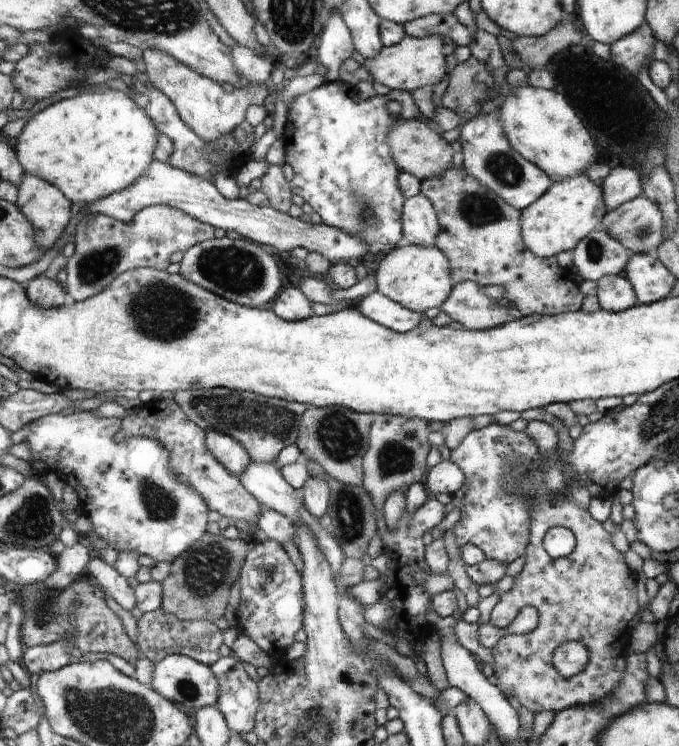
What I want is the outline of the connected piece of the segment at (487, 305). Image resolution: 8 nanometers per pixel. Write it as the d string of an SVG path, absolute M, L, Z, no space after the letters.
M465 281L453 287L452 294L450 294L449 299L440 308L440 311L446 312L452 321L459 322L464 326L464 329L488 331L495 327L502 327L506 322L510 322L510 317L508 316L510 304L502 308L496 306L497 300L486 296L484 285L474 281Z

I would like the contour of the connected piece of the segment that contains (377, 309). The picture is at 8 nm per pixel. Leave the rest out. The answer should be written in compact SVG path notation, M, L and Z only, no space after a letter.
M379 291L360 298L354 305L357 312L396 333L411 332L423 317L389 300Z

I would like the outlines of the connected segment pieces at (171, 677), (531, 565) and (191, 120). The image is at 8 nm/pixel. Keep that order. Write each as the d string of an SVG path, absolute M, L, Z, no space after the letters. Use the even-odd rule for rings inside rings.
M169 655L165 660L155 664L155 671L152 684L153 688L164 699L184 708L195 708L212 706L215 707L218 699L219 687L210 671L210 667L199 664L194 658L185 655Z
M539 468L538 471L532 470L529 473L529 476L527 477L527 480L524 483L519 483L519 484L526 484L526 486L524 486L524 488L526 488L526 490L528 490L528 493L535 494L535 496L533 497L533 512L531 513L531 530L530 530L531 534L530 534L530 538L528 540L528 548L525 552L525 556L527 557L527 560L526 560L526 564L524 564L524 568L523 568L522 572L520 572L518 574L518 576L516 576L517 580L516 580L515 586L508 593L505 593L504 595L500 596L500 601L498 602L498 604L496 604L496 606L494 606L494 609L491 611L490 622L489 622L489 624L492 624L492 626L494 626L494 627L499 627L499 628L504 629L504 628L510 626L510 624L513 622L513 620L517 617L517 615L520 613L522 608L524 608L525 606L531 606L532 608L536 608L536 610L538 611L538 615L540 618L539 618L538 626L536 626L536 629L534 631L532 631L528 634L506 634L500 640L500 642L498 642L498 644L496 644L496 646L494 646L494 648L492 648L492 656L494 657L494 668L495 668L494 675L496 676L497 688L505 696L511 695L512 697L516 698L516 700L518 700L518 702L520 703L520 705L522 705L522 707L528 709L529 711L532 711L534 713L534 715L539 714L540 712L543 712L543 711L551 711L556 714L559 711L565 711L565 709L569 708L569 707L588 707L589 705L592 705L602 699L606 699L607 697L610 697L613 694L614 690L616 690L616 688L621 686L623 677L626 676L626 664L629 664L629 662L627 660L631 654L630 653L630 644L631 644L631 639L632 639L632 626L630 626L630 622L632 622L632 620L634 620L634 616L636 616L636 612L638 612L638 610L640 610L640 608L638 608L638 602L636 602L636 574L634 574L634 572L632 572L632 570L630 570L630 568L628 568L628 566L626 566L626 560L624 560L624 554L622 554L622 552L618 552L618 550L616 550L616 548L614 548L614 544L612 544L612 536L610 536L610 534L608 534L608 532L606 532L606 530L604 530L604 526L602 526L602 524L600 524L600 522L596 522L596 520L594 520L594 518L592 518L592 516L587 512L588 509L586 509L586 510L580 509L578 506L572 504L566 498L566 494L550 495L549 491L543 486L543 478L544 478L543 473L541 472L541 469ZM553 527L563 527L563 528L566 528L567 530L570 530L574 534L574 537L576 540L576 545L575 545L574 551L568 557L561 557L558 559L554 559L554 558L551 558L544 551L542 539L546 535L546 532L548 532L548 530ZM578 640L580 640L584 645L586 645L590 652L590 659L589 659L587 668L584 671L573 672L573 673L569 673L569 674L565 674L563 672L558 672L558 670L556 670L556 666L554 666L554 664L552 664L553 652L559 646L561 646L563 643L566 643L567 641L578 641Z
M146 51L144 58L147 66L146 74L150 77L154 87L160 88L177 106L182 119L205 142L212 143L220 137L232 133L245 120L245 113L249 106L263 105L269 94L264 83L236 87L230 94L224 92L216 81L194 72L174 56L161 51Z

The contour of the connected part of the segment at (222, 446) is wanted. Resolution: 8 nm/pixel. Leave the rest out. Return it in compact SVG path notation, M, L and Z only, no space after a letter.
M209 431L206 434L209 452L221 462L228 473L239 480L252 462L249 454L233 437L225 433Z

